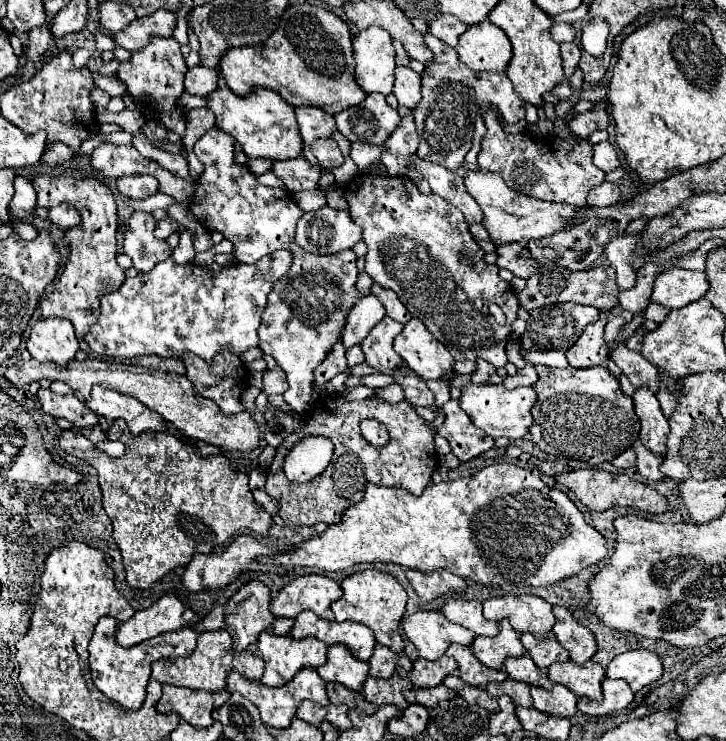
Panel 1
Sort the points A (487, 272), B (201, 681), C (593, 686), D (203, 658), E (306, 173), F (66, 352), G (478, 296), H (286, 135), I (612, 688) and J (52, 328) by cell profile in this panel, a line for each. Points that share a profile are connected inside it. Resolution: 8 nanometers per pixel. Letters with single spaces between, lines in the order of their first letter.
A G
B D
C
E
F J
H
I

